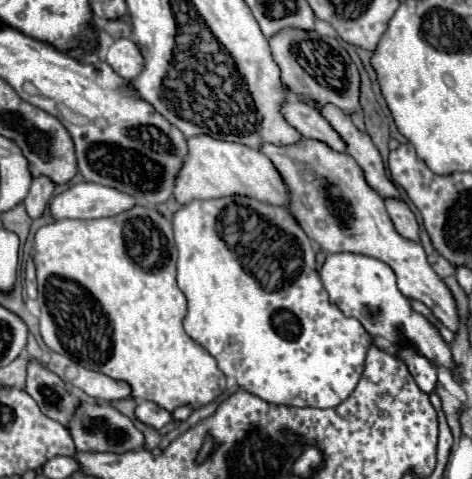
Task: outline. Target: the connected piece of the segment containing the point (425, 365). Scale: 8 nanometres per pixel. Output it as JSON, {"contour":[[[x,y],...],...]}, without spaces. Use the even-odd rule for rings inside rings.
{"contour":[[[401,348],[399,356],[403,358],[403,362],[407,364],[411,376],[415,378],[417,386],[425,392],[425,394],[433,394],[437,388],[437,372],[431,366],[431,362],[423,356],[419,356],[413,348]]]}

